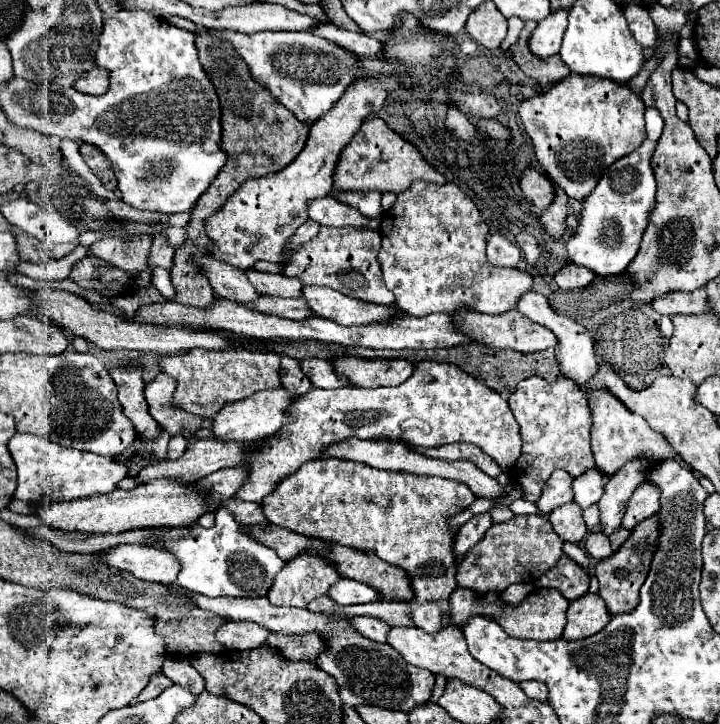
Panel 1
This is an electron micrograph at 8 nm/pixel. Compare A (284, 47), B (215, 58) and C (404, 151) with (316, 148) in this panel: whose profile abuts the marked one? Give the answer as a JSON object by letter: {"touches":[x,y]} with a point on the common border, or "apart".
{"A":{"touches":[339,98]},"B":{"touches":[243,183]},"C":{"touches":[341,152]}}

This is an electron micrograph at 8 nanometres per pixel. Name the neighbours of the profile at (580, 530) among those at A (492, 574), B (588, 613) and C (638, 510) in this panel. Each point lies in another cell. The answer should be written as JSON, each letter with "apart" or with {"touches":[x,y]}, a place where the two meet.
{"A":{"touches":[553,529]},"B":"apart","C":"apart"}

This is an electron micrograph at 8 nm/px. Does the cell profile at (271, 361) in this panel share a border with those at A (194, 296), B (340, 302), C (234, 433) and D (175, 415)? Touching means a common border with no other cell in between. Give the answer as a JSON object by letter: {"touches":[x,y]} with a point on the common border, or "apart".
{"A":"apart","B":"apart","C":{"touches":[243,399]},"D":{"touches":[172,401]}}

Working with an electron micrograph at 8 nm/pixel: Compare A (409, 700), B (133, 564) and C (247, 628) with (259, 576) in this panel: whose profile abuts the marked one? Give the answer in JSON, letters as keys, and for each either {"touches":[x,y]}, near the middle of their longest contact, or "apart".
{"A":{"touches":[226,596]},"B":{"touches":[174,556]},"C":"apart"}

